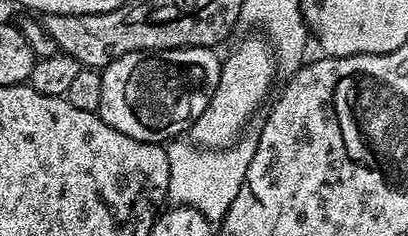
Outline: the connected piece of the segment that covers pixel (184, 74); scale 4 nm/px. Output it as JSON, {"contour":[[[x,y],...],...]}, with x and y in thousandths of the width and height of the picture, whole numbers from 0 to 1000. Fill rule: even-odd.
{"contour":[[[517,199],[331,216],[289,242],[250,301],[243,496],[289,564],[360,606],[409,610],[468,542],[534,377],[542,237]]]}

